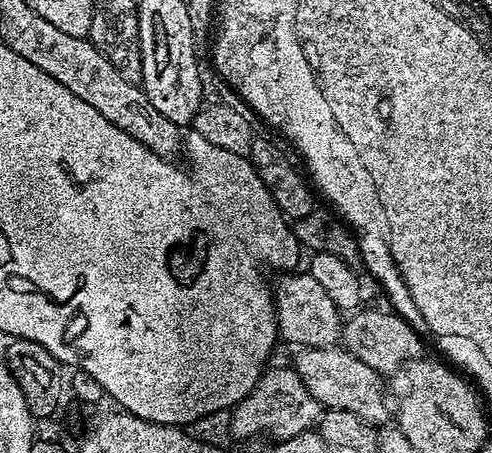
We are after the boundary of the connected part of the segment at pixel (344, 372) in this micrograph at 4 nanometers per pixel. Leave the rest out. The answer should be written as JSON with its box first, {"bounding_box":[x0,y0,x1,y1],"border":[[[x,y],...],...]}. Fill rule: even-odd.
{"bounding_box":[295,346,391,424],"border":[[[311,346],[300,351],[295,362],[298,376],[315,400],[321,402],[325,410],[355,412],[363,420],[374,424],[390,421],[391,402],[387,397],[387,386],[382,375],[367,368],[363,360],[356,358],[351,351],[335,346]]]}

